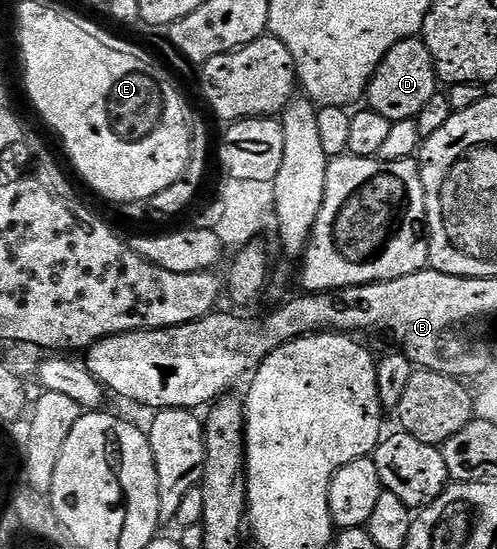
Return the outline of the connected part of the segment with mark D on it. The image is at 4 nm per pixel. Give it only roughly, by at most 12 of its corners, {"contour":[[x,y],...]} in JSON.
{"contour":[[423,39],[391,48],[366,104],[393,122],[415,120],[437,95]]}

